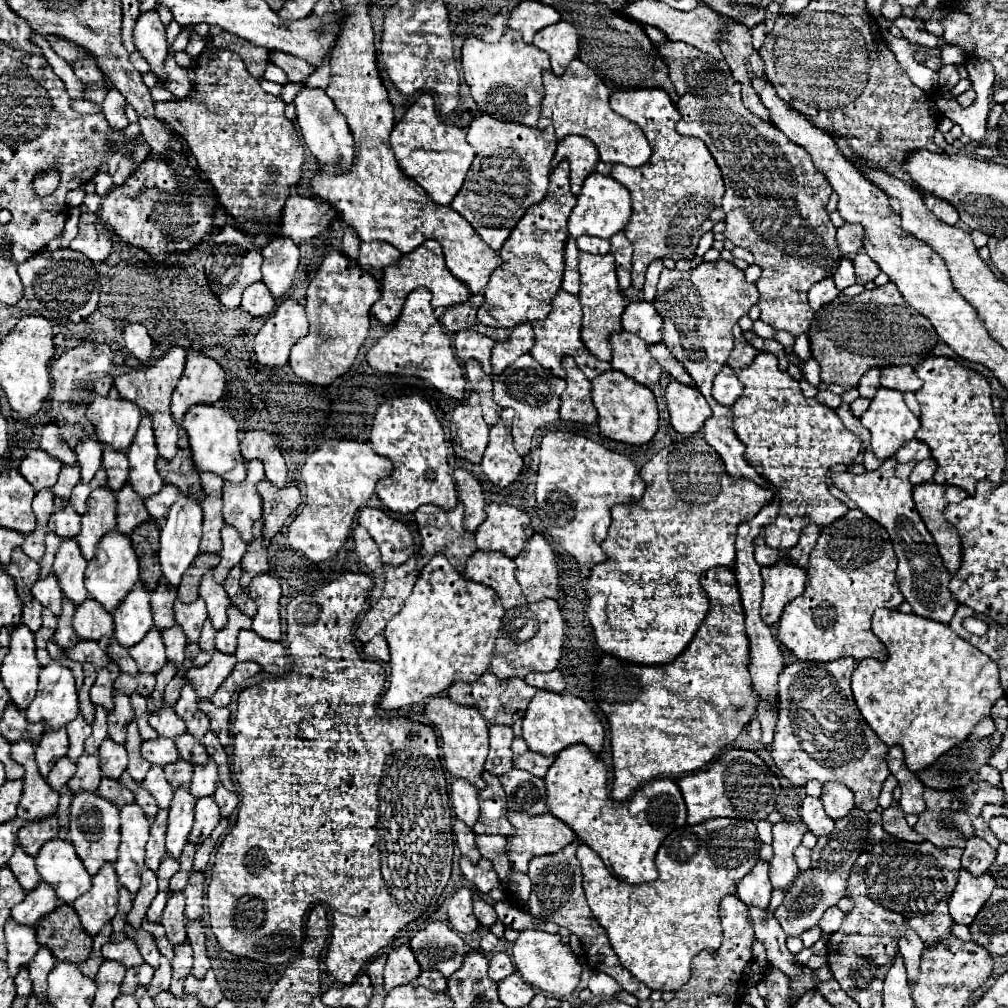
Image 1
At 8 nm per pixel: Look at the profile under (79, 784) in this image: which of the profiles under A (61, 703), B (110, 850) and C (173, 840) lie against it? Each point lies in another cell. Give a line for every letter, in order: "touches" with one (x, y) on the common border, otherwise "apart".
A: apart
B: touches (85, 790)
C: apart

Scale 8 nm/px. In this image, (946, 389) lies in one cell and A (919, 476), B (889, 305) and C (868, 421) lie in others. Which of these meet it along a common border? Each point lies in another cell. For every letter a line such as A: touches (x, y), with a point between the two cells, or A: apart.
A: touches (936, 466)
B: touches (922, 359)
C: touches (918, 427)

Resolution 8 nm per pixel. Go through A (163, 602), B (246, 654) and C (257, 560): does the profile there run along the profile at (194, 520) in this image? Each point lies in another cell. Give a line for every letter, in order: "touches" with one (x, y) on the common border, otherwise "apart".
A: touches (169, 584)
B: apart
C: apart

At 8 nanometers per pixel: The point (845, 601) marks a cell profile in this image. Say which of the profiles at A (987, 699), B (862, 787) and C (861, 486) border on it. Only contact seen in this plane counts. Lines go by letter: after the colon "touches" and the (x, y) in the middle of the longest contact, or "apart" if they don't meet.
A: touches (877, 637)
B: touches (829, 661)
C: touches (892, 547)

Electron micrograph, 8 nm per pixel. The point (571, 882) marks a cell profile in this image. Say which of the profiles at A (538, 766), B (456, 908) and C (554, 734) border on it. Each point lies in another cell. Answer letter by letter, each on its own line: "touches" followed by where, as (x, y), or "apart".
A: apart
B: apart
C: apart

